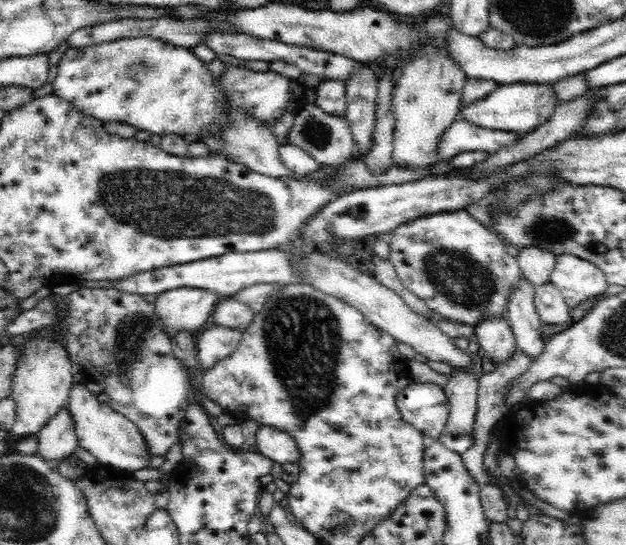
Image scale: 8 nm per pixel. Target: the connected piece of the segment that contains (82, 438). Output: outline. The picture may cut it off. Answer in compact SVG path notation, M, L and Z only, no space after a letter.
M79 377L72 385L67 404L75 422L78 446L91 453L99 465L111 468L113 471L125 471L131 475L150 465L153 456L139 428L124 415L115 412L108 405L101 404L97 396L85 388L85 383Z

